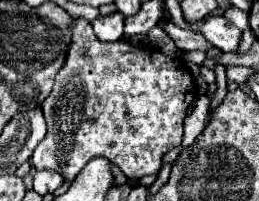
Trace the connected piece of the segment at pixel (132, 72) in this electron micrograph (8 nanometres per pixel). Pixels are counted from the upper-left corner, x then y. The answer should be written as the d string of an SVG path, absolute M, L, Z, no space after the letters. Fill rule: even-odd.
M74 19L72 33L66 65L58 71L54 89L42 103L48 133L34 149L32 165L36 169L58 171L66 181L72 181L92 157L102 155L116 163L130 179L158 173L164 153L182 145L184 115L198 97L198 85L192 73L182 59L172 59L150 45L136 47L132 43L104 43L96 39L92 25L86 19Z

